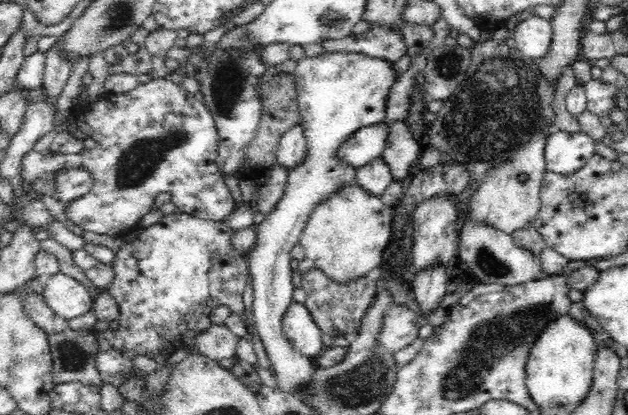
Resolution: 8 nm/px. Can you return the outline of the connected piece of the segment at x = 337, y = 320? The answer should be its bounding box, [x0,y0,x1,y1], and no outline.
[300,267,378,337]

